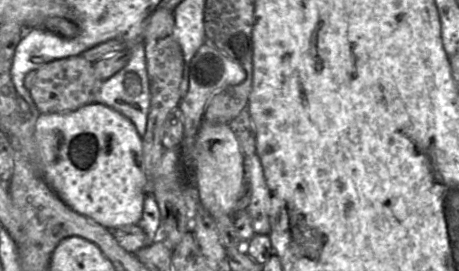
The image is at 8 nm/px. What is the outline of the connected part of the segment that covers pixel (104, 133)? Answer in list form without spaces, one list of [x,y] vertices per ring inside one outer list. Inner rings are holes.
[[[90,103],[71,112],[39,114],[34,136],[44,179],[68,207],[110,230],[138,224],[146,172],[142,137],[131,120],[104,104]]]

